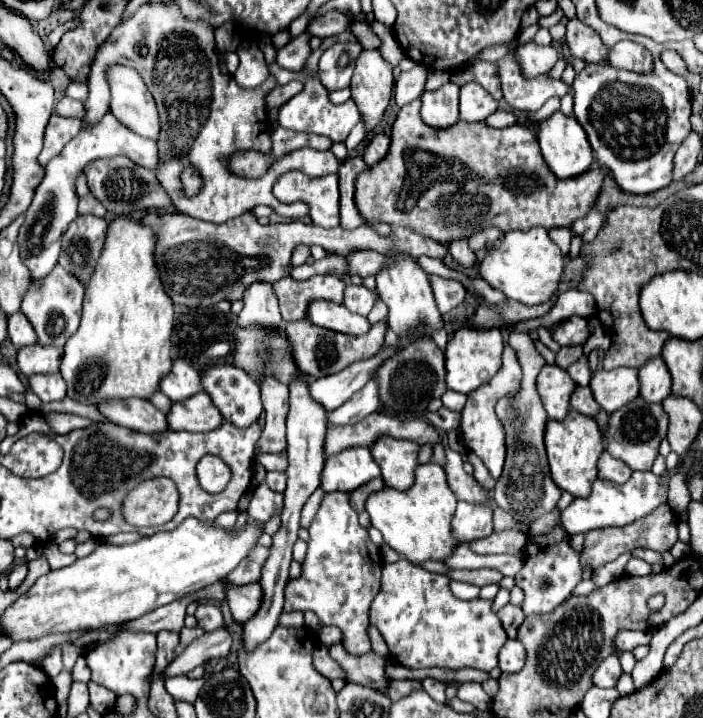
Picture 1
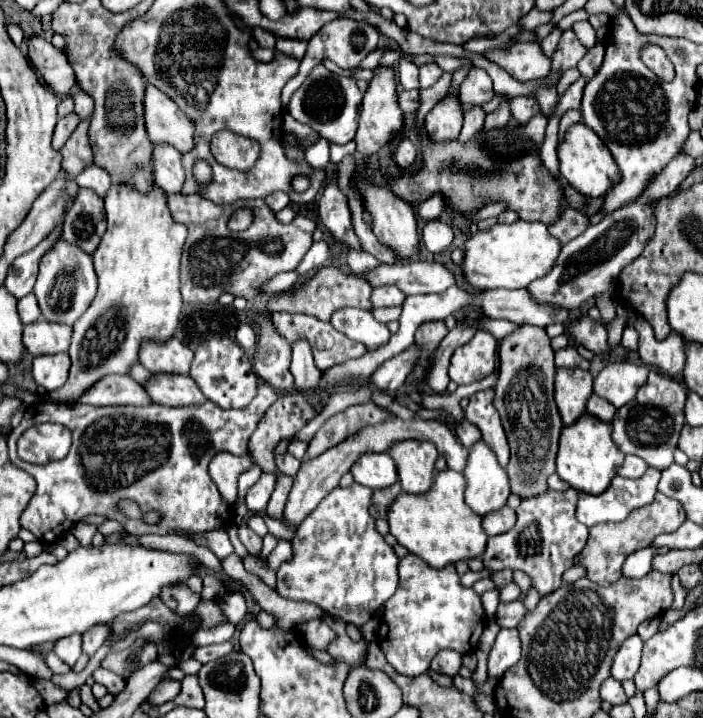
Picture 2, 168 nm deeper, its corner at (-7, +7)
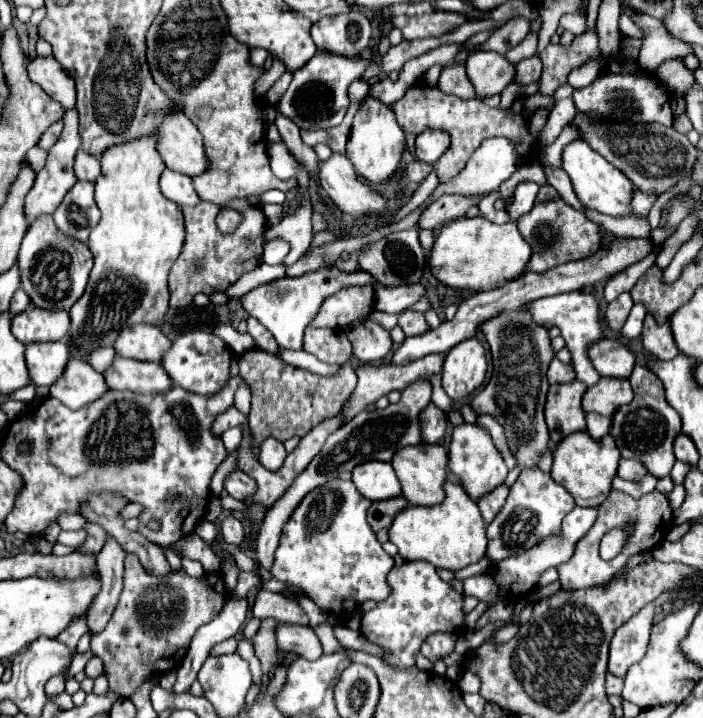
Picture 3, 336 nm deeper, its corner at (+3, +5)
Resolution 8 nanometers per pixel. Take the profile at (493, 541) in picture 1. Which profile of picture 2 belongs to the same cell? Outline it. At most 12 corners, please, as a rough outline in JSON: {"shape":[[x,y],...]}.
{"shape":[[509,506],[483,518],[487,536],[505,534],[515,526]]}

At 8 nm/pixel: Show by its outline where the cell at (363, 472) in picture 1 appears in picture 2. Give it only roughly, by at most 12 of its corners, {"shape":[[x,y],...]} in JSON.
{"shape":[[363,454],[351,466],[355,482],[371,490],[397,480],[389,454]]}

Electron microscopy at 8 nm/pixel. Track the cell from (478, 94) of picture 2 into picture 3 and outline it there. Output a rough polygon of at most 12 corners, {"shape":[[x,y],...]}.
{"shape":[[465,64],[445,66],[439,90],[459,98],[475,98]]}

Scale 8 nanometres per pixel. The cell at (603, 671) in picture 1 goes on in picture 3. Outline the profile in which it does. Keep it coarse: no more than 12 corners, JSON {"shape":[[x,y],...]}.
{"shape":[[663,594],[617,632],[609,650],[609,672],[625,676],[645,656],[655,608],[675,602]]}

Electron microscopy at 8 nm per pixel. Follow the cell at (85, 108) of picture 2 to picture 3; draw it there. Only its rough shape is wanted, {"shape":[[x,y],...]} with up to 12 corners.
{"shape":[[75,110],[49,148],[25,200],[29,222],[53,214],[77,182],[73,160],[81,148]]}

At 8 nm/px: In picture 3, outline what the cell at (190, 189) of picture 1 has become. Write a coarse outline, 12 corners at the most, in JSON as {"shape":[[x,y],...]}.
{"shape":[[247,200],[231,234],[219,208],[183,208],[185,244],[169,274],[169,306],[223,292],[261,264],[265,216]]}

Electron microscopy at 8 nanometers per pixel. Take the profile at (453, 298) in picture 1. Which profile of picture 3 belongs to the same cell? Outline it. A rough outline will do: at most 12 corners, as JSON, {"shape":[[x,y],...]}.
{"shape":[[321,268],[279,278],[239,298],[241,308],[301,350],[303,332],[339,288],[371,284]]}

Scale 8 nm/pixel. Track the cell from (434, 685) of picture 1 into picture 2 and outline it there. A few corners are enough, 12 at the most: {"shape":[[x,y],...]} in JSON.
{"shape":[[441,650],[431,662],[431,672],[451,678],[461,668],[461,654]]}

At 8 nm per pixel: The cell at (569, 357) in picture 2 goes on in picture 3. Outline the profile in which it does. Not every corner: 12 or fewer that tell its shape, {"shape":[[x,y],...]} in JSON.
{"shape":[[555,358],[547,370],[549,384],[569,384],[575,380],[571,364]]}

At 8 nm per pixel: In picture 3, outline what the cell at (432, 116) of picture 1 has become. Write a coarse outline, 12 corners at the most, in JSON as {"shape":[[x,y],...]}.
{"shape":[[437,130],[417,136],[415,156],[435,164],[449,148],[449,136]]}

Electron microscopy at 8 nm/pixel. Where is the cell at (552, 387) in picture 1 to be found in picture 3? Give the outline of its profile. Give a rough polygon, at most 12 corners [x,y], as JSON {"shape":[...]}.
{"shape":[[587,386],[549,388],[545,422],[553,446],[585,430]]}

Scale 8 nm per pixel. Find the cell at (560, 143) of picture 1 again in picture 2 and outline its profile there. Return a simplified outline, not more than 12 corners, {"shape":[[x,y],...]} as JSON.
{"shape":[[585,122],[557,146],[561,176],[585,196],[619,180],[611,152]]}

